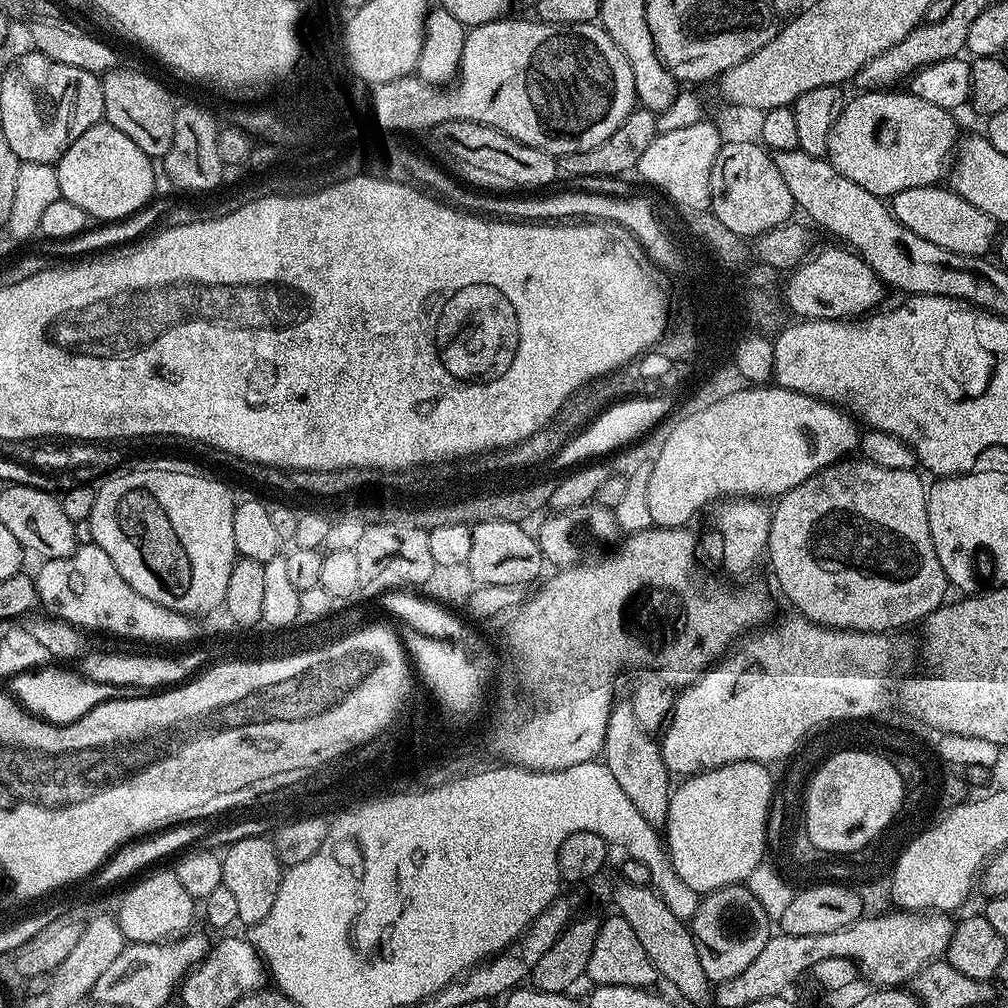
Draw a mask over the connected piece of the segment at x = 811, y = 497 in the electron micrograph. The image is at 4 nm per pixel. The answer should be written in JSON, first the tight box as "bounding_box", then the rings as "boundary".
{"bounding_box":[766,458,950,633],"boundary":[[[845,458],[835,464],[830,465],[828,468],[822,469],[820,472],[815,472],[810,478],[806,478],[806,482],[802,482],[798,486],[794,486],[786,493],[786,495],[779,497],[775,501],[774,507],[771,509],[772,521],[770,522],[770,538],[768,539],[768,550],[766,553],[767,563],[772,563],[772,572],[776,575],[776,584],[780,587],[780,592],[793,604],[795,611],[799,615],[804,616],[807,620],[812,620],[816,624],[822,624],[825,628],[843,628],[854,632],[887,632],[891,633],[892,628],[900,628],[903,624],[912,624],[923,621],[930,613],[935,612],[941,604],[945,603],[946,596],[944,591],[949,591],[950,585],[944,571],[942,570],[942,562],[938,562],[938,554],[934,550],[934,538],[930,538],[930,522],[928,521],[928,488],[926,484],[920,481],[921,473],[919,471],[907,468],[906,470],[886,470],[886,466],[874,466],[869,460],[863,458]]]}

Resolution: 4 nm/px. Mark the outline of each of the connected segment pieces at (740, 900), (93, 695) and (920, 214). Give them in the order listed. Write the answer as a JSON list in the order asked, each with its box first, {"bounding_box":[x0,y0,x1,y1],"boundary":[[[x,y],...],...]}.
[{"bounding_box":[690,882,774,985],"boundary":[[[744,882],[707,893],[691,918],[690,927],[694,946],[698,946],[698,962],[702,962],[702,970],[706,970],[706,978],[713,985],[738,978],[762,954],[762,946],[774,934],[773,917],[766,914],[762,902],[758,902]]]},{"bounding_box":[9,664,152,724],"boundary":[[[50,664],[17,674],[9,679],[9,693],[13,699],[23,705],[25,711],[39,716],[40,719],[48,720],[52,724],[69,724],[77,721],[78,718],[84,717],[94,706],[101,705],[102,702],[148,697],[152,694],[152,690],[148,687],[96,683],[78,672],[77,675],[64,668],[67,667]]]},{"bounding_box":[890,184,998,257],"boundary":[[[931,184],[930,186],[910,186],[910,190],[902,190],[890,197],[892,216],[906,230],[918,234],[918,238],[926,238],[926,242],[934,242],[934,246],[942,246],[942,250],[953,251],[954,254],[983,257],[984,252],[993,251],[998,240],[998,225],[990,214],[978,210],[966,198],[962,198],[951,187]]]}]

